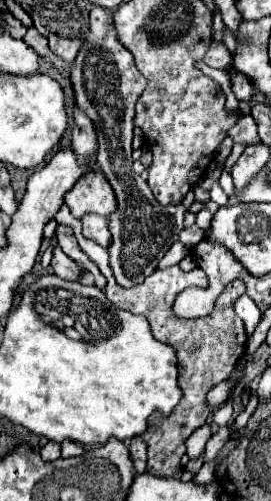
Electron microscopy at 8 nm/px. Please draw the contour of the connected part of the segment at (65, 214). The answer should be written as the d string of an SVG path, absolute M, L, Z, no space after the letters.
M62 205L62 211L56 213L56 221L60 225L72 225L74 233L78 237L80 249L98 265L98 269L102 271L102 275L106 277L106 297L110 303L114 303L120 309L126 309L134 315L144 315L150 323L152 335L158 341L164 341L168 345L172 345L178 353L178 367L180 367L180 387L184 391L184 399L176 405L176 411L172 411L172 415L168 419L160 419L160 415L152 415L152 427L148 427L148 431L144 433L144 441L148 445L148 473L154 477L172 477L172 479L180 479L184 467L180 463L180 459L186 455L186 447L184 447L184 439L188 433L192 433L196 427L204 425L210 417L210 409L206 403L206 393L220 381L228 379L230 373L234 371L234 367L238 365L238 361L244 357L246 353L246 341L248 335L244 331L244 323L242 319L238 319L236 311L234 311L234 301L246 293L244 283L240 283L240 279L232 281L224 293L216 299L214 311L202 319L180 319L172 313L172 301L174 297L186 289L186 287L208 287L208 279L204 275L204 271L200 267L184 273L180 271L178 265L162 269L162 271L154 271L144 283L136 285L136 287L120 287L112 275L112 269L108 265L108 251L100 249L96 243L92 243L90 239L82 237L82 223L78 219L72 217L72 213L68 211L66 205Z

